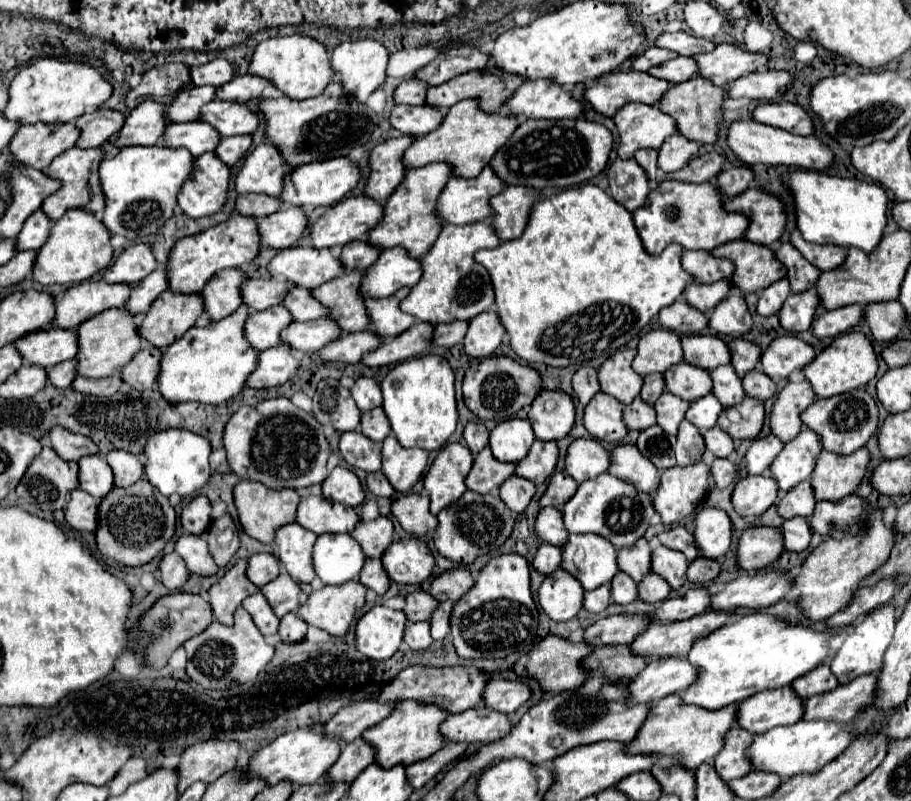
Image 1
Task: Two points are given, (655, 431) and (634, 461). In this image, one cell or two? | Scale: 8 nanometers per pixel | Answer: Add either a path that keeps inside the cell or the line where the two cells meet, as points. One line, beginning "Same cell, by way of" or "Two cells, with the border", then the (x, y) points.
Two cells, with the border (636, 445), (639, 448), (639, 451), (645, 457), (647, 457), (647, 459), (651, 461), (651, 463), (655, 465), (655, 467), (661, 473)

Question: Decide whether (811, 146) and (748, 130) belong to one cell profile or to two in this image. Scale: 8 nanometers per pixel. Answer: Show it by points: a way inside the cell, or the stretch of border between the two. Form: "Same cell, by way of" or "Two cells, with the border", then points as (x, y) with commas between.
Same cell, by way of (806, 150), (757, 142)

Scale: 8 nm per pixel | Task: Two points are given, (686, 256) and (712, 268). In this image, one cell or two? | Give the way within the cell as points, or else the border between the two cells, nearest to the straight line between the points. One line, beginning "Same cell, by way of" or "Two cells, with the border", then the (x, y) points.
Same cell, by way of (699, 269)

